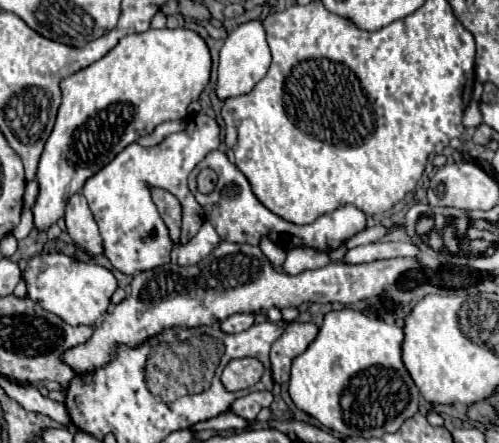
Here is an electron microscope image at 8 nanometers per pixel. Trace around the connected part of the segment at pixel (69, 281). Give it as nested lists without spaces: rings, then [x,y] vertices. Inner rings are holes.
[[[61,252],[57,254],[45,254],[45,256],[33,256],[27,262],[27,268],[23,270],[23,280],[27,284],[27,296],[35,302],[39,302],[45,310],[57,314],[71,326],[95,326],[109,310],[111,296],[117,290],[117,280],[111,274],[111,270],[97,266],[93,262],[85,264],[75,258],[69,258]],[[47,262],[47,270],[39,272],[39,264]]]

